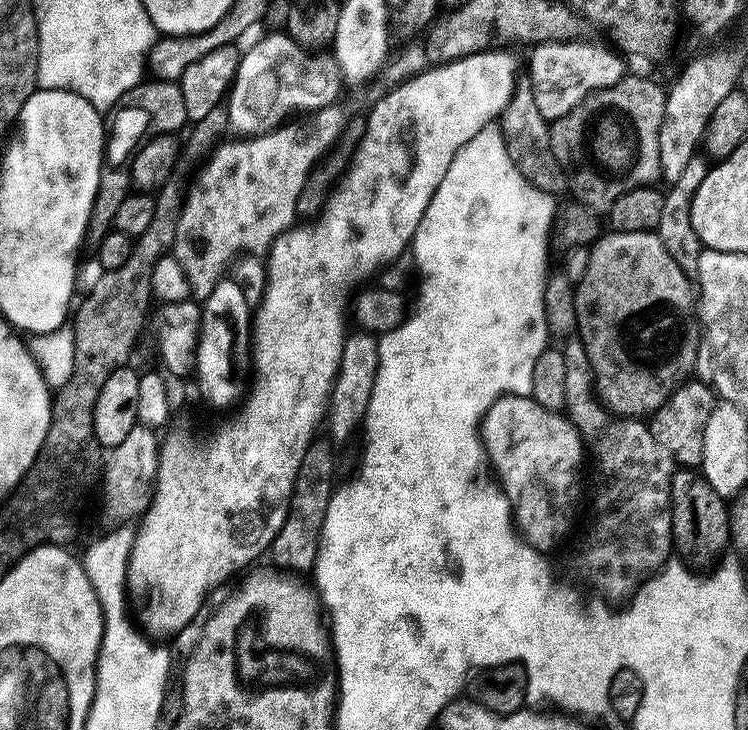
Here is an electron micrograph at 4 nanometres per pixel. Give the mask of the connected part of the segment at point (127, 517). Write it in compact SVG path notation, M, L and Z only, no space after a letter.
M138 426L126 434L118 446L107 449L106 459L102 464L102 488L104 484L104 509L100 516L108 526L127 525L143 516L152 498L154 476L160 452L158 436L147 426Z

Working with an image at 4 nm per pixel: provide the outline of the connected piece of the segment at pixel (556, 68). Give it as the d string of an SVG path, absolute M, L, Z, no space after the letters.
M565 42L562 44L537 44L531 49L532 57L528 60L528 76L530 87L534 94L534 106L544 116L545 120L561 120L564 115L578 102L582 102L587 96L591 96L597 88L609 88L624 79L626 69L624 64L616 56L611 56L604 48L596 44L584 44L585 42Z

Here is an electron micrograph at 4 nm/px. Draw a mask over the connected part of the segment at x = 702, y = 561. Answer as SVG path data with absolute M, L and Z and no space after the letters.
M703 478L690 481L681 492L679 489L675 493L672 510L679 515L674 520L674 540L677 545L688 544L684 548L682 560L689 569L711 569L725 555L723 552L730 548L732 527L728 521L728 505L729 501L720 497L710 482Z

